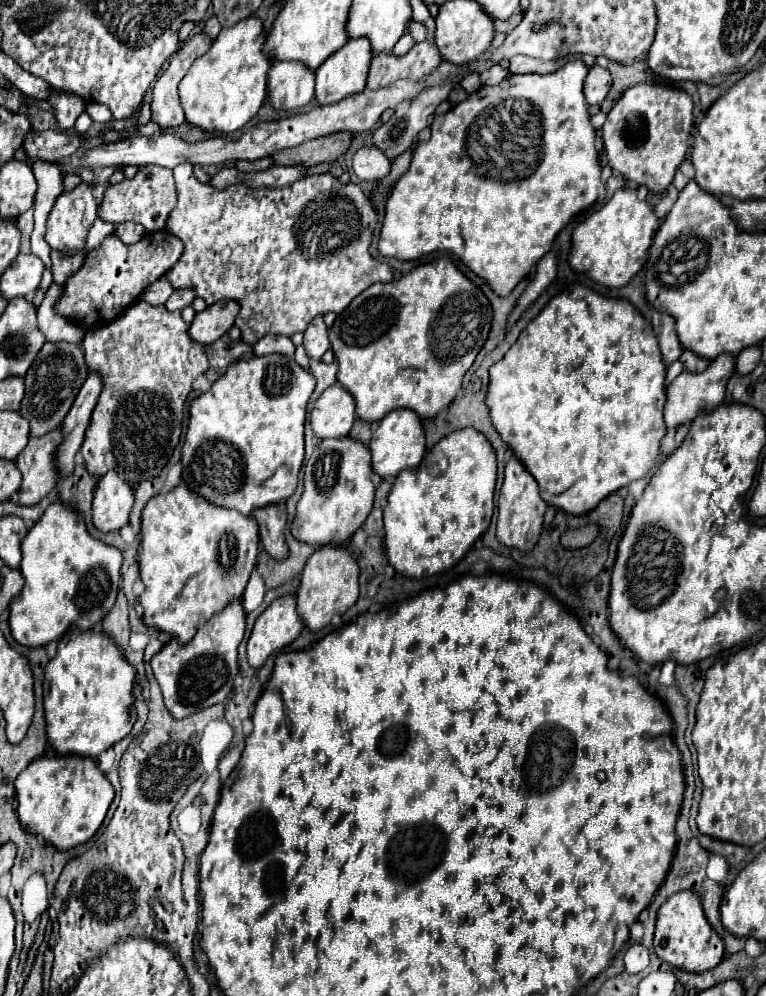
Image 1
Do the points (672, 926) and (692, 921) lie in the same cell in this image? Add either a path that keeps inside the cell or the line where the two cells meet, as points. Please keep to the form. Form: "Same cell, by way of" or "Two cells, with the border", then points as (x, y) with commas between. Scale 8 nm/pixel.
Same cell, by way of (682, 921)

